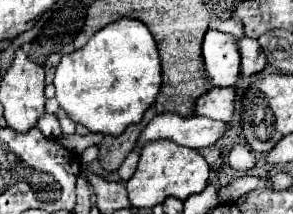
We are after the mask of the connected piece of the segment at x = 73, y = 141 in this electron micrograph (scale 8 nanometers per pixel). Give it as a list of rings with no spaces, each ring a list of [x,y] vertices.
[[[90,133],[90,135],[86,135],[86,137],[82,137],[82,135],[60,135],[56,141],[60,141],[62,147],[72,149],[72,153],[80,155],[80,153],[82,153],[86,147],[90,147],[92,143],[94,143],[94,145],[100,143],[102,137],[104,137],[104,135],[100,135],[100,133]]]

